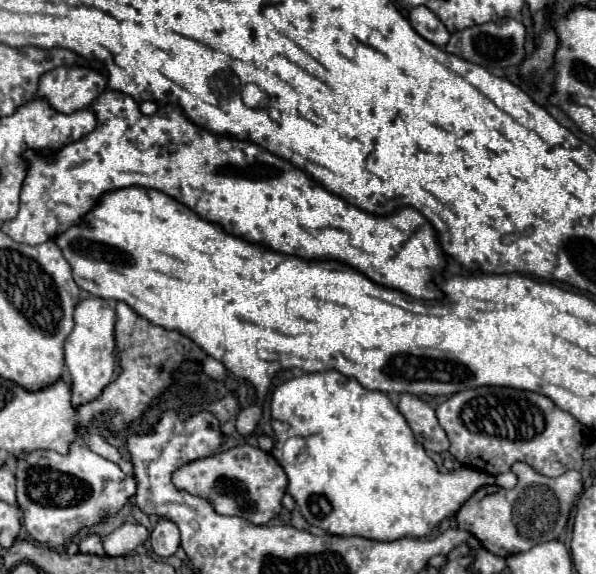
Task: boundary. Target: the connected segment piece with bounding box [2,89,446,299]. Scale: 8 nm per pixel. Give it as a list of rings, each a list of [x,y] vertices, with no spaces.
[[[106,89],[102,95],[98,95],[94,99],[94,103],[90,105],[92,111],[96,113],[98,117],[98,125],[92,133],[88,133],[86,137],[74,141],[74,143],[68,143],[64,145],[62,149],[54,151],[54,153],[38,153],[38,151],[24,151],[24,161],[26,161],[26,177],[22,181],[22,195],[20,195],[20,211],[18,215],[12,219],[12,221],[6,221],[2,225],[2,231],[12,237],[16,243],[26,243],[26,245],[40,245],[40,243],[46,243],[48,239],[56,237],[58,233],[66,231],[70,225],[74,223],[80,223],[82,215],[92,209],[92,205],[96,203],[96,199],[108,191],[108,189],[118,189],[118,187],[128,187],[128,185],[140,185],[140,187],[152,187],[152,189],[158,189],[170,197],[174,197],[176,201],[184,203],[186,207],[190,207],[198,217],[210,221],[210,223],[218,223],[228,235],[238,235],[240,239],[246,239],[248,243],[258,243],[260,247],[266,247],[270,251],[276,251],[276,253],[284,253],[284,255],[294,255],[294,257],[300,257],[300,259],[306,259],[306,261],[314,261],[314,259],[322,259],[322,261],[340,261],[340,263],[346,263],[350,265],[352,269],[360,271],[362,275],[366,275],[370,281],[382,285],[382,287],[390,287],[390,289],[398,289],[402,293],[408,293],[410,297],[416,297],[416,299],[444,299],[446,295],[440,291],[440,287],[434,283],[434,273],[442,273],[444,267],[446,267],[446,259],[444,259],[444,253],[442,253],[442,247],[438,243],[438,233],[432,229],[432,225],[416,211],[416,209],[410,209],[410,207],[404,207],[404,209],[398,209],[394,215],[390,217],[376,217],[376,215],[370,215],[370,213],[364,213],[360,211],[358,207],[346,203],[342,197],[326,191],[318,181],[314,181],[310,175],[306,175],[304,171],[296,169],[290,161],[266,151],[264,147],[252,143],[252,141],[240,141],[240,139],[230,139],[230,137],[222,137],[222,135],[214,135],[202,127],[196,127],[194,123],[190,123],[182,109],[178,105],[162,105],[154,115],[144,115],[140,113],[140,105],[130,97],[130,95],[124,95],[124,93],[118,93],[118,91],[112,91],[112,89]]]

